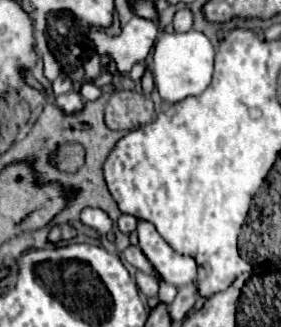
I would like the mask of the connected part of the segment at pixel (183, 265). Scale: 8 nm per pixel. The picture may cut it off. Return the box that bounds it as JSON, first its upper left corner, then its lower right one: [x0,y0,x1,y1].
[137,219,199,287]

